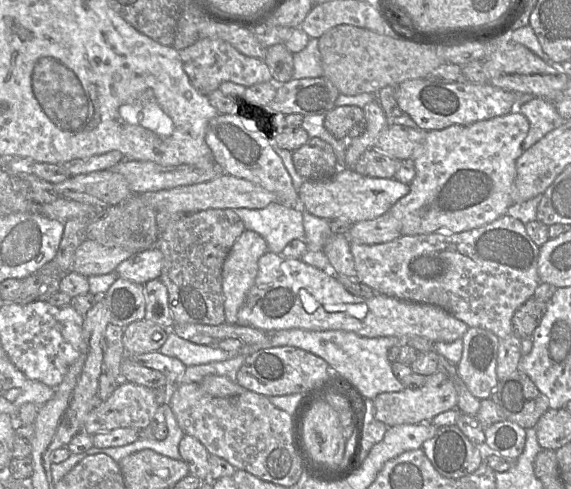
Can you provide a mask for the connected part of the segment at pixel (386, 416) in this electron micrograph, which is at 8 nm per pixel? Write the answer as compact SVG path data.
M438 370L436 373L427 376L427 381L423 387L381 393L373 399L373 403L376 419L388 427L401 424L419 424L430 422L438 414L457 408L457 391L447 375Z

